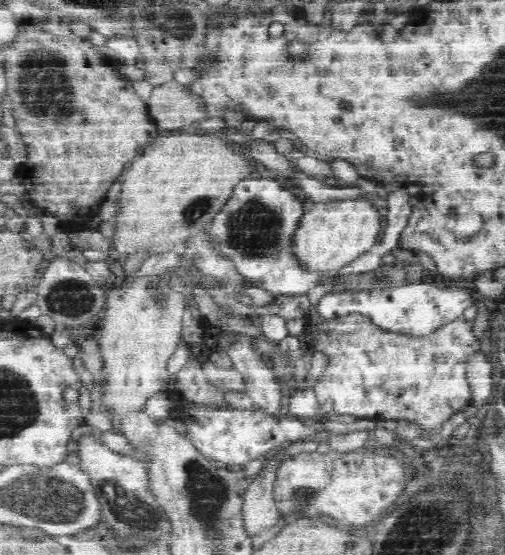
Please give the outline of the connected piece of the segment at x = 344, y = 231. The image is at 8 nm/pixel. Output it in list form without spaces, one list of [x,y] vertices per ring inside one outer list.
[[[365,197],[315,202],[309,212],[304,214],[300,229],[297,230],[297,255],[309,267],[317,269],[346,266],[379,240],[377,236],[381,236],[383,212],[383,209],[377,208]]]

